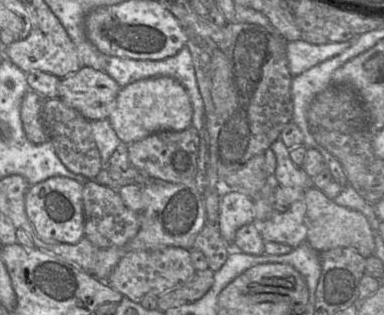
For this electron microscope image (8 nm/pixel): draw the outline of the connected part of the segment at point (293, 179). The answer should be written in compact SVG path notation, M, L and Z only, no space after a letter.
M280 138L276 139L270 148L276 156L277 163L273 177L279 186L303 193L314 187L312 178L306 174L302 167L296 166L292 162L289 149Z

